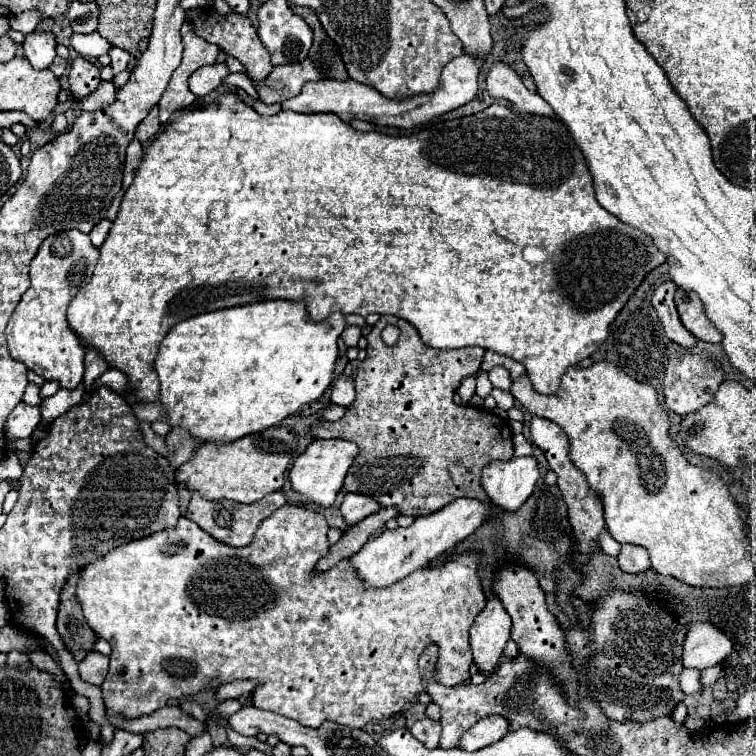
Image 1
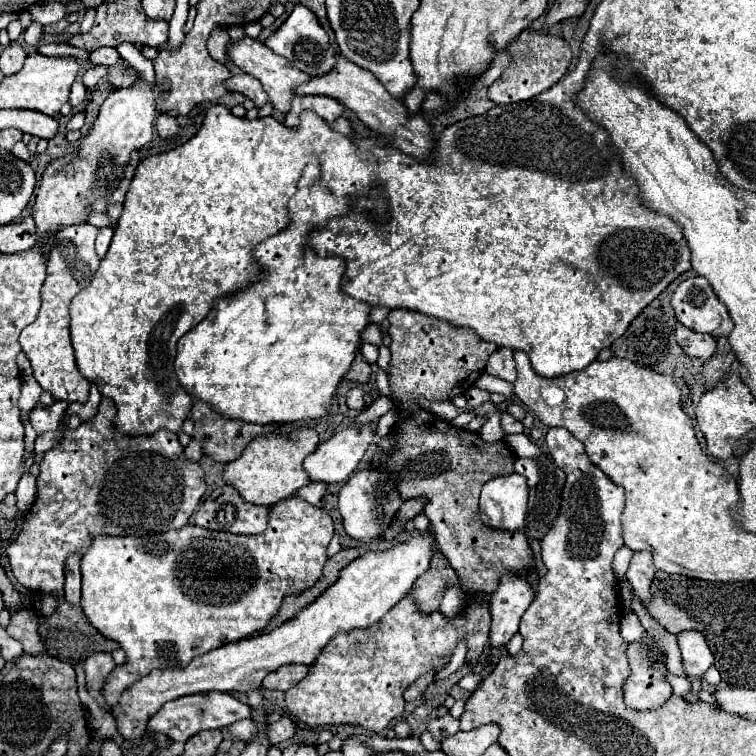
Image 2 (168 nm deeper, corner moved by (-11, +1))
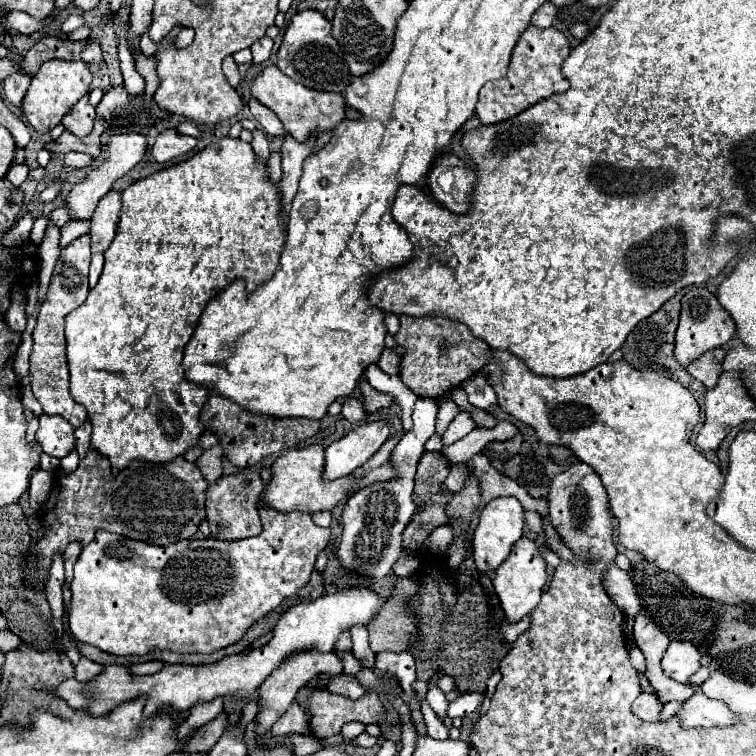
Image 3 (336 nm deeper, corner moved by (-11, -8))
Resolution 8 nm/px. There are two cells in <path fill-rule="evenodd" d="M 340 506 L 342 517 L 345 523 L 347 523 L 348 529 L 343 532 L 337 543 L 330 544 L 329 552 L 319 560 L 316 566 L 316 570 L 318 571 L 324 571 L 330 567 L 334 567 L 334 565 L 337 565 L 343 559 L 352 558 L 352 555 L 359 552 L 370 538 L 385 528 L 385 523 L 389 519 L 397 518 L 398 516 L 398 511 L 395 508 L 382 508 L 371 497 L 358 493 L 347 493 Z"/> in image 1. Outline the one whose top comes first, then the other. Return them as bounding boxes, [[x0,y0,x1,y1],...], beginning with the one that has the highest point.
[[340,493,381,526],[316,508,398,571]]

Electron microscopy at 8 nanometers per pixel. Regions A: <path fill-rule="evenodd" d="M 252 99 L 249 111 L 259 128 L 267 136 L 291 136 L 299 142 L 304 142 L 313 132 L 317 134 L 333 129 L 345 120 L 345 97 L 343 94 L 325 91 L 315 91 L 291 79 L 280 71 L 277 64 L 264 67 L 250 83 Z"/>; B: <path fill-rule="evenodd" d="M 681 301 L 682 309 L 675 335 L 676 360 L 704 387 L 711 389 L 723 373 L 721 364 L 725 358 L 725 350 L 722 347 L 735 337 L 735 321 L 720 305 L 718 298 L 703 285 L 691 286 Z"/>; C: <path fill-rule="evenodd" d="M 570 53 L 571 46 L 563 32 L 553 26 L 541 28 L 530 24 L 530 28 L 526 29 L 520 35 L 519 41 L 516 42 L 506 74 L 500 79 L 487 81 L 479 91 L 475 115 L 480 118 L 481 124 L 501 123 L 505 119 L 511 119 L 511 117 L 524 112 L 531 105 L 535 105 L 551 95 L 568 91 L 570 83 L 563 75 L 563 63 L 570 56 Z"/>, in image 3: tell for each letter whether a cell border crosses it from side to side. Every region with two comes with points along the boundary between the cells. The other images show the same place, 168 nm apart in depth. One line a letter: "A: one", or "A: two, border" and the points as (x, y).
A: two, border (252, 96), (265, 104), (277, 116), (287, 134)
B: two, border (721, 347), (715, 346), (706, 350), (695, 357), (686, 367)
C: one

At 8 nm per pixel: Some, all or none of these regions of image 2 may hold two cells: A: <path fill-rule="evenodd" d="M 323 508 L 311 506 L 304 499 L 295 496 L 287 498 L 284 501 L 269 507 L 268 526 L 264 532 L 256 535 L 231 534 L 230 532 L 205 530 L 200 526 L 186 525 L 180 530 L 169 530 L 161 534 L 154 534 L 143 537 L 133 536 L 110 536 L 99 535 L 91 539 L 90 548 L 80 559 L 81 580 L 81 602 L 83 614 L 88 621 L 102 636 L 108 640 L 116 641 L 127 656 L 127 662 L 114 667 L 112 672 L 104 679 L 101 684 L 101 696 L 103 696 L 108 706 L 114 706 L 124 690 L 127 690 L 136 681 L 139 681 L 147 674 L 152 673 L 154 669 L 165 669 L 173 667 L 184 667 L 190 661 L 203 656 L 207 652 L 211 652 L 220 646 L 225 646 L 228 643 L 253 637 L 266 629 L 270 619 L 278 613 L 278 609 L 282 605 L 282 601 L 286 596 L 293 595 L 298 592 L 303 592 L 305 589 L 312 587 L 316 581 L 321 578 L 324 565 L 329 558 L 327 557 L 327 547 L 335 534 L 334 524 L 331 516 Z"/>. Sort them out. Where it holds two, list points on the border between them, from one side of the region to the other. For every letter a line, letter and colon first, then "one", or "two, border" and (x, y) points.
A: one

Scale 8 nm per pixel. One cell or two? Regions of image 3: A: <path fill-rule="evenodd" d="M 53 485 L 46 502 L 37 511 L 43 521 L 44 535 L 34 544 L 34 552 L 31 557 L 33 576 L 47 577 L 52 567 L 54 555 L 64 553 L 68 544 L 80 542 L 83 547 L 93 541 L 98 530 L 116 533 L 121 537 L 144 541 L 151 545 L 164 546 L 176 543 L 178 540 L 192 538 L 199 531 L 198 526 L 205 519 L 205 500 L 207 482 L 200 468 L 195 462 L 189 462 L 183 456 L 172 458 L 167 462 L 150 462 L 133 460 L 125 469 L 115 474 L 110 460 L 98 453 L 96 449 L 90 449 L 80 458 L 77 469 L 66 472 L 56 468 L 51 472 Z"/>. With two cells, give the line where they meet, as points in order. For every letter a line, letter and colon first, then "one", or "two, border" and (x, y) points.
A: one

